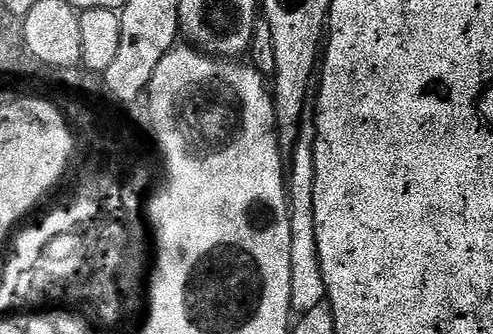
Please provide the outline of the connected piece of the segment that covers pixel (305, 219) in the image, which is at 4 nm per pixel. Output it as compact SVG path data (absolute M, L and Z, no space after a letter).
M313 75L306 88L299 134L292 147L288 168L289 210L291 212L291 306L295 315L305 314L325 303L327 290L318 256L317 230L314 228L314 144L317 142L317 98L320 77Z

